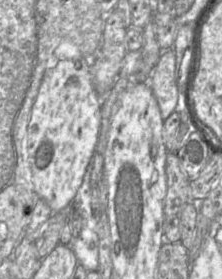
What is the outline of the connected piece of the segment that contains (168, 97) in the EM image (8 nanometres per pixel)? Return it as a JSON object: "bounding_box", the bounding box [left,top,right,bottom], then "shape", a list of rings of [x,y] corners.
{"bounding_box":[149,49,181,120],"shape":[[[162,49],[160,59],[149,78],[149,85],[163,120],[175,112],[181,103],[175,79],[175,67],[176,55],[173,49]]]}

